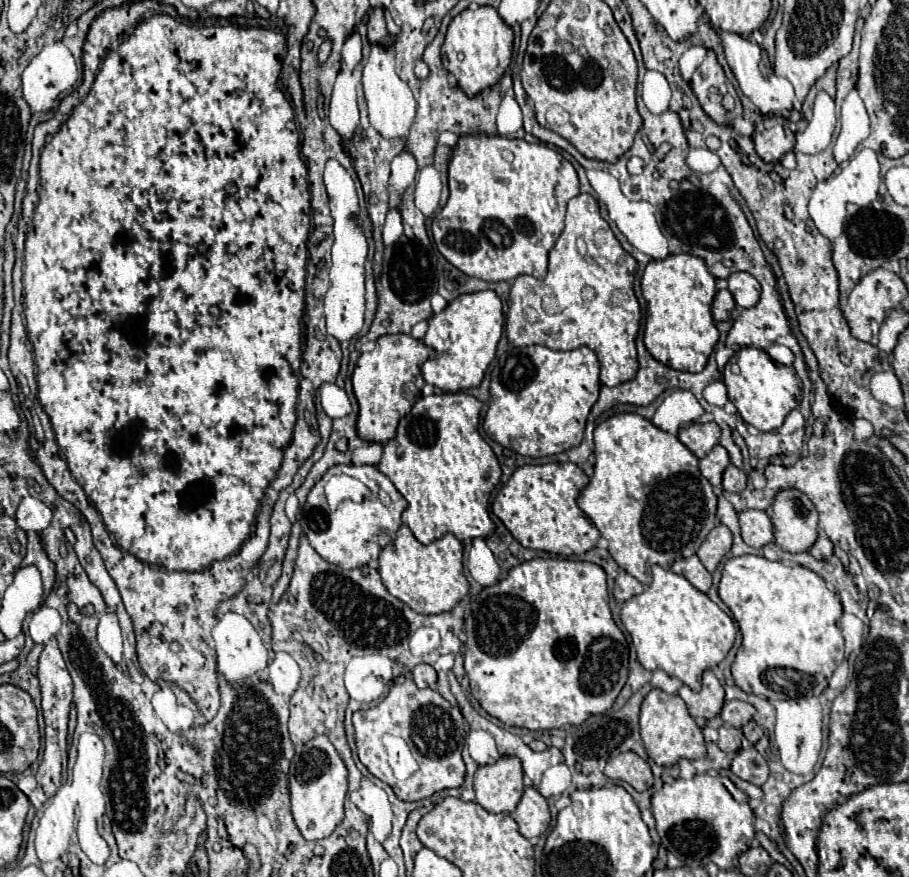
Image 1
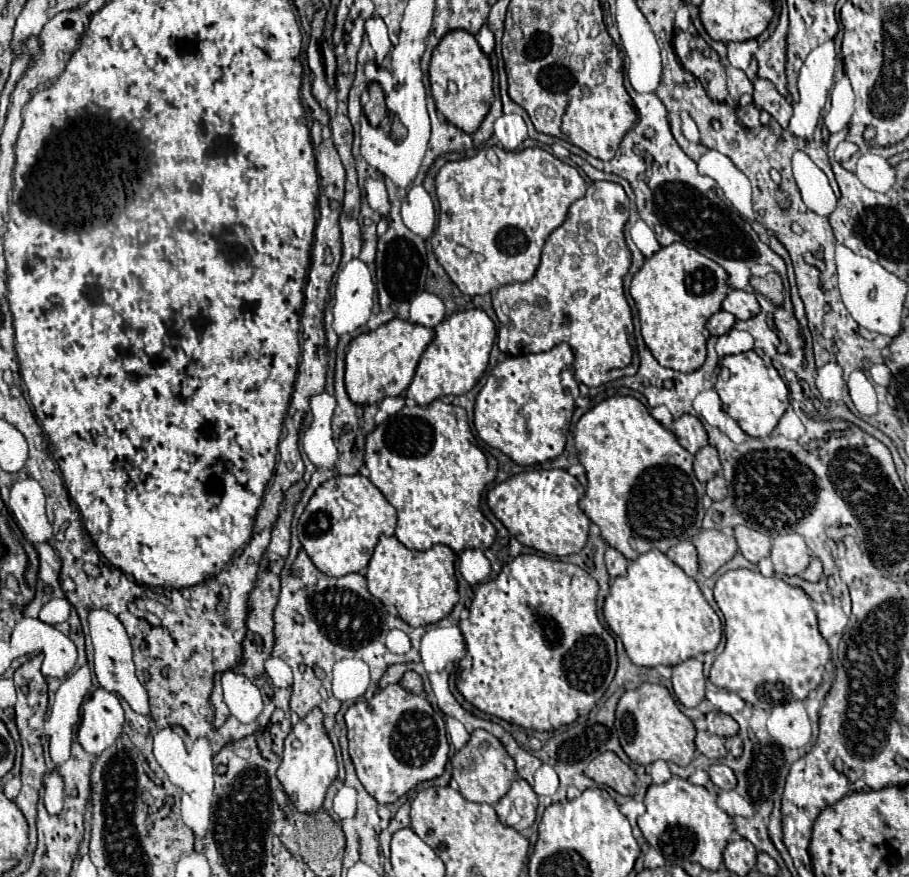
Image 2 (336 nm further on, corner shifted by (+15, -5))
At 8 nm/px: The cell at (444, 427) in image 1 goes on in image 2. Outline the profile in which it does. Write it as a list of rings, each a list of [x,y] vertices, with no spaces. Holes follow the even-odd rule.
[[[441,399],[433,401],[429,407],[419,407],[419,405],[405,405],[399,413],[391,415],[387,421],[383,421],[381,425],[377,425],[365,439],[365,465],[369,469],[369,479],[373,481],[373,485],[385,495],[385,499],[397,509],[397,531],[395,531],[395,537],[407,547],[407,549],[415,549],[415,551],[425,551],[425,549],[431,549],[433,545],[437,543],[443,543],[447,547],[451,547],[455,553],[461,553],[465,549],[487,549],[493,545],[495,541],[495,527],[493,523],[483,515],[481,511],[481,493],[485,489],[487,483],[491,483],[495,479],[495,469],[489,469],[489,463],[487,463],[487,457],[483,455],[483,451],[477,447],[477,441],[471,433],[471,427],[469,427],[469,421],[467,421],[467,413],[463,407],[457,407],[457,405],[449,405],[449,403],[443,403]]]

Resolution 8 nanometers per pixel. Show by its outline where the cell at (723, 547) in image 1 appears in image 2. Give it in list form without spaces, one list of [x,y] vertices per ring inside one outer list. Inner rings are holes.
[[[719,529],[699,531],[691,541],[699,551],[699,571],[705,577],[711,577],[721,565],[725,565],[737,553],[735,537],[725,535]]]

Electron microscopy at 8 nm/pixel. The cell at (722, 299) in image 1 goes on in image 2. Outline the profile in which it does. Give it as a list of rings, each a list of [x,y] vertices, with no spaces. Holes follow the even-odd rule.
[[[719,311],[719,313],[715,313],[715,315],[707,321],[707,331],[709,331],[711,335],[721,337],[721,335],[725,335],[725,333],[729,333],[729,331],[733,329],[735,321],[737,321],[737,319],[735,319],[731,313]]]

